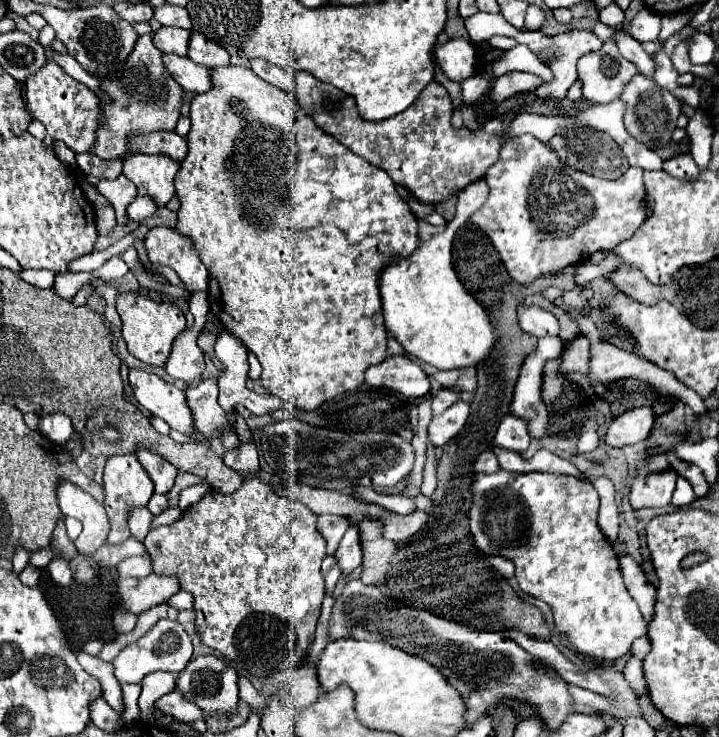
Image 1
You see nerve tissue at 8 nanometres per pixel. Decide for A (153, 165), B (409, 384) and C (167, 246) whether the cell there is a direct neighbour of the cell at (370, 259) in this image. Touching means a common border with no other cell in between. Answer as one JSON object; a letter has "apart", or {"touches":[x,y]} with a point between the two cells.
{"A":{"touches":[174,179]},"B":{"touches":[370,367]},"C":{"touches":[197,255]}}

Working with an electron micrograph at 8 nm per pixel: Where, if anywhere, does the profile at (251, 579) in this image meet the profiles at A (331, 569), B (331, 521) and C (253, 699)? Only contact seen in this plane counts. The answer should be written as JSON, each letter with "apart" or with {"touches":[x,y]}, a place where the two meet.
{"A":{"touches":[322,575]},"B":{"touches":[322,534]},"C":{"touches":[243,675]}}

